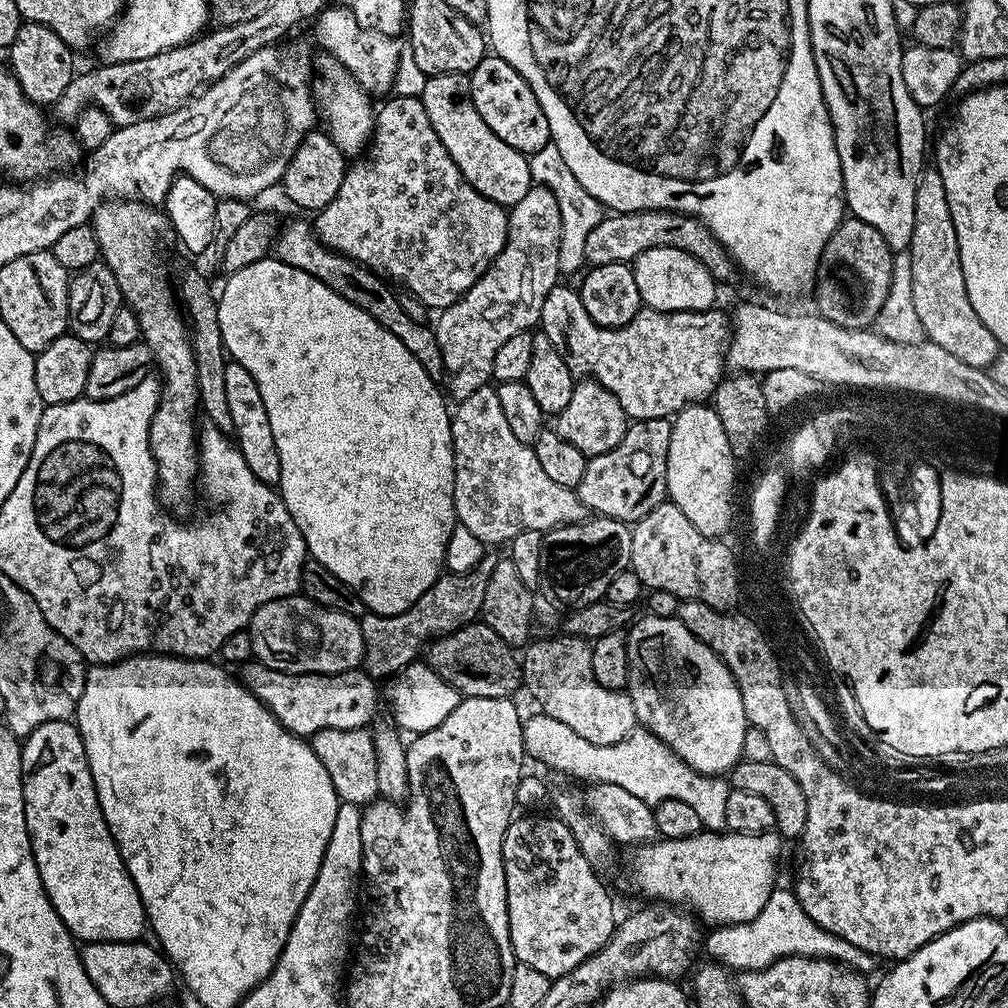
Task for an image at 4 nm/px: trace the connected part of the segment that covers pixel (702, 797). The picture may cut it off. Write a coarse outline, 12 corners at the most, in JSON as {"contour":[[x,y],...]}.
{"contour":[[543,714],[524,751],[556,772],[678,798],[724,828],[729,781],[701,776],[647,728],[594,746]]}

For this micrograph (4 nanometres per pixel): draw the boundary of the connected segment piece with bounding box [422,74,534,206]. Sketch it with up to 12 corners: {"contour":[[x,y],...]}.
{"contour":[[463,75],[429,76],[426,118],[487,200],[534,187],[529,157],[506,146]]}

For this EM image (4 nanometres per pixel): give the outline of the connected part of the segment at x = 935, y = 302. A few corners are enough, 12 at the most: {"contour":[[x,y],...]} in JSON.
{"contour":[[935,167],[914,194],[910,278],[924,335],[987,370],[982,326]]}

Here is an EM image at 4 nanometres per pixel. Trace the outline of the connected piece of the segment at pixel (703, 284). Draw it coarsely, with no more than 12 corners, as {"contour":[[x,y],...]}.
{"contour":[[651,248],[631,270],[659,312],[704,312],[716,281],[682,250]]}

